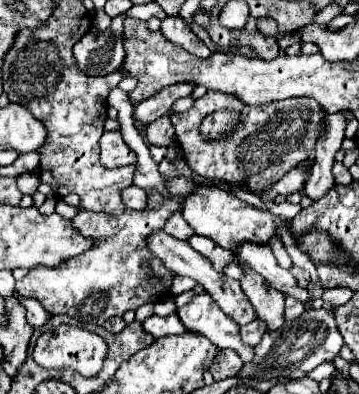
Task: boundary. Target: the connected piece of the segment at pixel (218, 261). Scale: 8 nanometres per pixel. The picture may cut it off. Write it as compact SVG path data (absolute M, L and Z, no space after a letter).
M193 236L189 238L189 244L193 250L197 250L201 256L205 256L207 260L213 262L213 268L223 276L223 268L227 264L231 264L235 260L231 250L225 250L221 246L217 246L215 242L209 242L209 238L201 238L201 236Z

